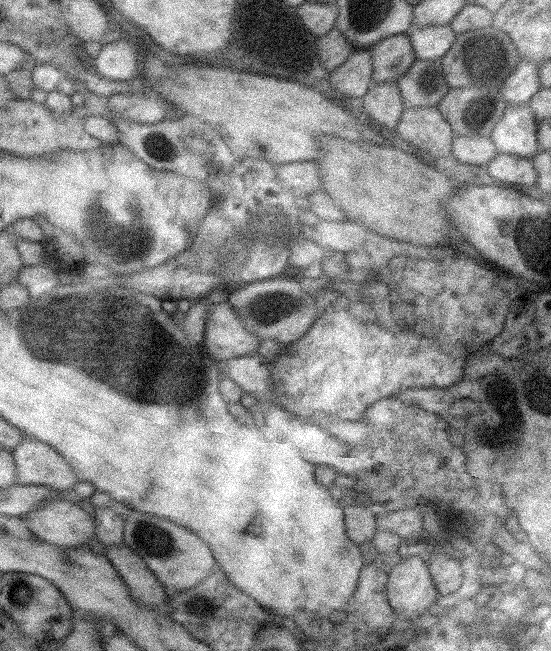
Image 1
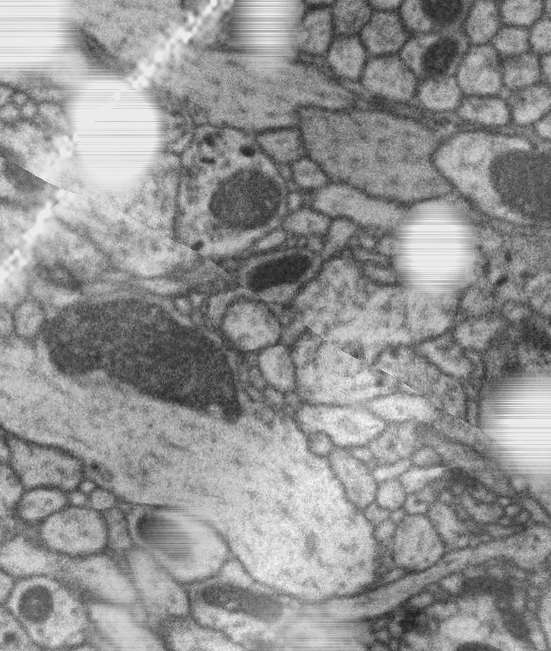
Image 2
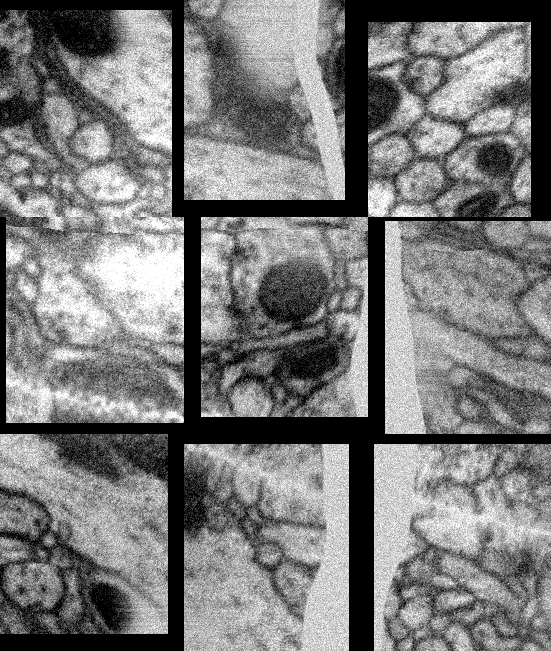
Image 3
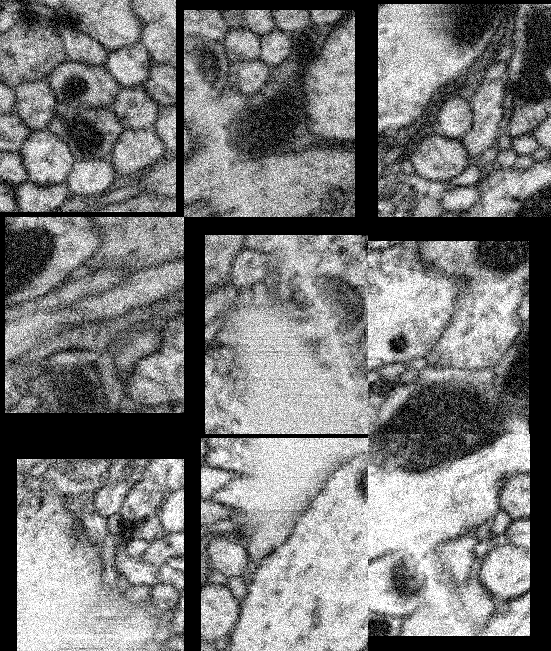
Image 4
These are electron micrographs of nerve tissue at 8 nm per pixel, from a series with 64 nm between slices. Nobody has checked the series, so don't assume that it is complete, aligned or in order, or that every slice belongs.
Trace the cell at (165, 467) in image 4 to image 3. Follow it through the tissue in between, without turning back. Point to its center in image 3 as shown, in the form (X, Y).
(503, 553)

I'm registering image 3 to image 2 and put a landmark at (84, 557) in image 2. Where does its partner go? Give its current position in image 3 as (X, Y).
(35, 610)

